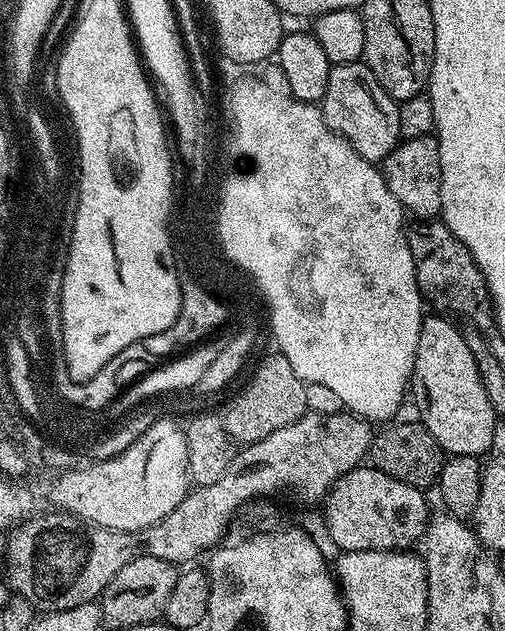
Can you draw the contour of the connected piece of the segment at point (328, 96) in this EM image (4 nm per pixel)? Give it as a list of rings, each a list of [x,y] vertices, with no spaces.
[[[365,62],[336,63],[331,66],[328,73],[328,89],[324,89],[320,110],[328,129],[344,137],[348,145],[352,145],[352,149],[356,149],[356,153],[360,153],[360,157],[364,157],[369,163],[381,164],[382,160],[392,154],[403,138],[400,129],[399,104],[382,88],[380,81],[376,81],[372,69],[368,69]]]

